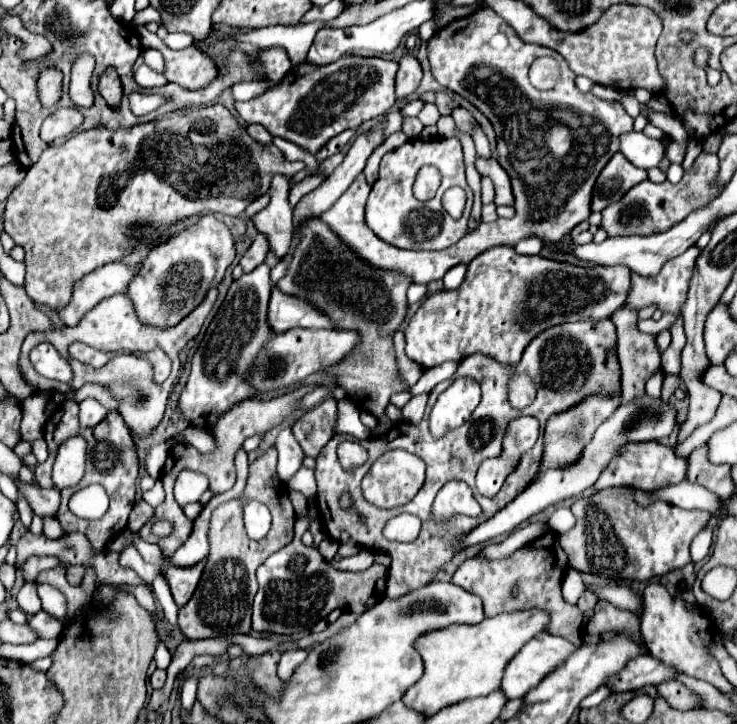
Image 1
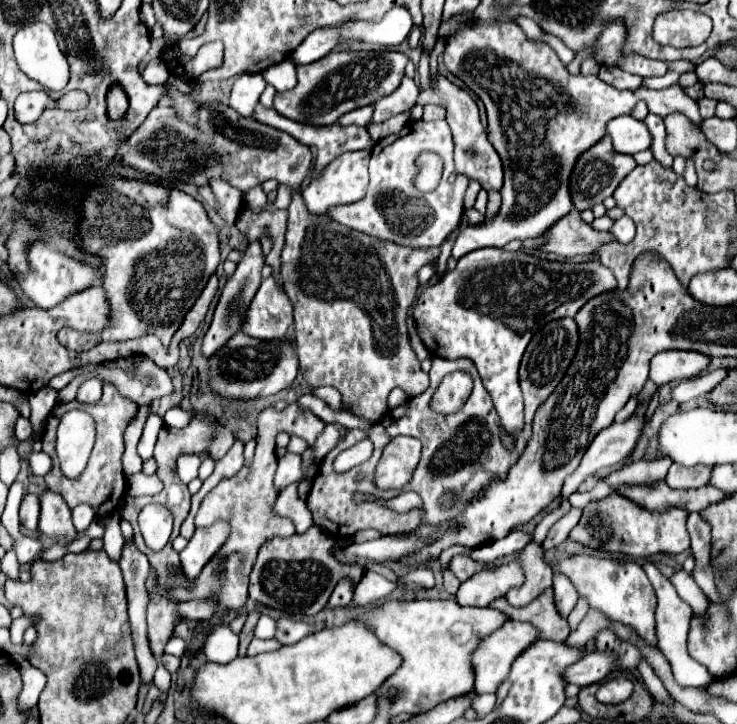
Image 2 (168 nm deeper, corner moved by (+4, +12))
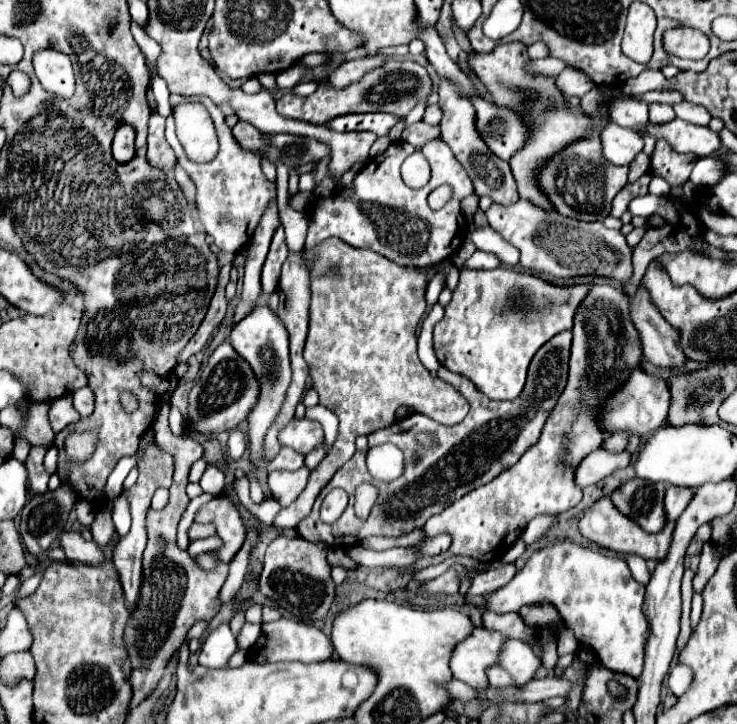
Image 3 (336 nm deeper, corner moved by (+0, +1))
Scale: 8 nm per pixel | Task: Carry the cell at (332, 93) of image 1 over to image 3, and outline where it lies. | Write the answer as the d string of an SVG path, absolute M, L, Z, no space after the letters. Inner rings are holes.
M400 59L386 61L384 65L368 71L360 81L350 83L342 89L330 87L328 79L318 79L316 83L318 83L318 89L308 97L294 97L290 93L284 93L276 101L278 113L282 117L298 119L298 121L314 123L314 125L326 125L334 117L340 117L344 113L384 111L384 113L392 113L396 117L406 117L412 111L412 107L416 105L416 101L418 99L426 101L426 97L430 93L430 79L428 79L426 69L422 65L418 65L416 61L410 61L410 59L406 59L406 61L400 61Z

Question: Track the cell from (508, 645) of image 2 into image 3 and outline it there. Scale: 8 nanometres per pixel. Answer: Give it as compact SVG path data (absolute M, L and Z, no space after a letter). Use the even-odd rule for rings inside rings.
M478 627L452 653L450 667L454 679L460 679L474 691L484 691L488 687L486 671L500 661L500 651L506 641L508 641L506 635Z

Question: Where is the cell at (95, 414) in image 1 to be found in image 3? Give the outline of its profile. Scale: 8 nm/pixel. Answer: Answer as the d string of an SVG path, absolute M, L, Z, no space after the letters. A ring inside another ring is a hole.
M88 385L74 391L72 397L74 397L74 407L82 417L86 417L86 415L90 415L94 411L94 393L90 391Z

